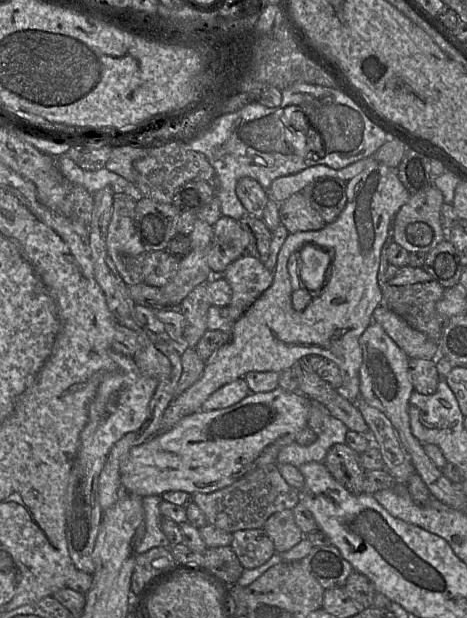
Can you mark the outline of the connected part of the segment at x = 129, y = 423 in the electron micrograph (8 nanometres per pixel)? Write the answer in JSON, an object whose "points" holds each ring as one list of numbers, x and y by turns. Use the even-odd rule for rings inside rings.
{"points":[[112,351,111,358,114,363,114,369,103,378,89,406,88,418,81,432,78,453,68,477,65,494,66,540,68,552,75,567,79,571,88,574,93,574,95,570,92,552,103,513,98,500,98,481,101,470,115,443,125,434,139,429,144,423,148,415,149,402,158,385,156,379,144,376,140,372,132,357]]}

